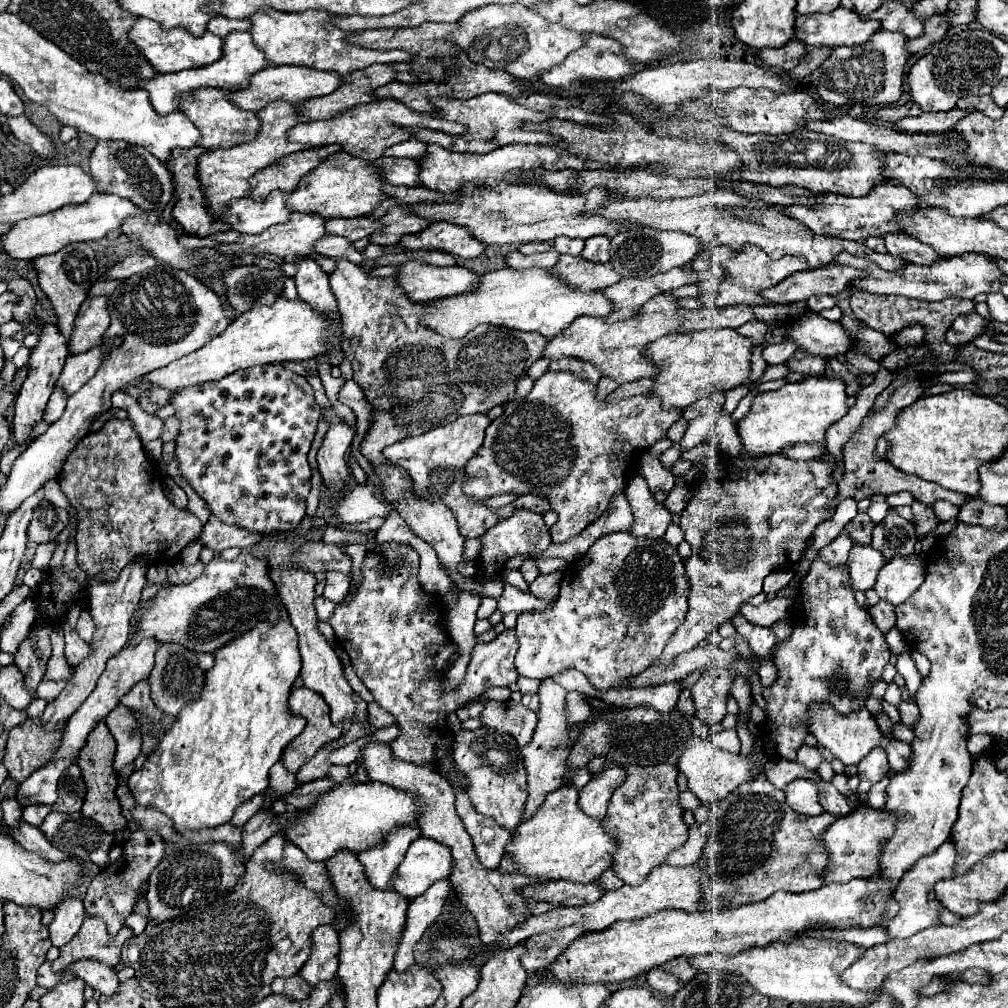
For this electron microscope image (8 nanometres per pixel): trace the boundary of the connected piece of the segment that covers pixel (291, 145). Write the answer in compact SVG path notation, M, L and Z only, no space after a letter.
M278 100L278 102L270 104L270 108L264 108L264 112L258 112L258 118L262 120L262 132L258 132L258 136L252 142L236 144L234 148L226 148L226 150L224 148L208 150L206 154L202 154L198 158L198 176L208 190L206 198L208 198L208 208L212 212L222 214L228 208L230 200L238 200L238 198L248 196L250 190L252 190L250 178L256 172L276 164L278 160L282 160L288 154L312 148L308 144L296 144L296 142L288 140L288 130L290 128L294 128L296 124L308 122L308 118L304 118L300 114L296 104L290 104L286 100Z

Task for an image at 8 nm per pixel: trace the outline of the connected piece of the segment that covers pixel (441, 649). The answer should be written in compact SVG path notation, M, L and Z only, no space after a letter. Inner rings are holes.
M400 544L400 556L368 556L362 564L364 580L356 588L352 602L338 604L328 622L334 628L334 634L336 634L336 640L340 642L340 646L348 652L356 676L372 692L374 700L382 708L386 708L386 712L390 712L396 718L396 724L400 726L400 736L390 744L394 756L398 756L400 760L406 760L406 762L436 766L434 750L438 746L438 738L446 734L448 712L458 710L472 698L480 696L486 688L510 686L518 680L518 672L514 668L518 636L514 630L504 630L496 640L492 640L488 644L476 644L472 650L470 664L468 664L466 680L458 688L442 694L438 688L436 674L438 674L438 670L444 668L444 664L450 660L450 656L458 652L458 648L454 646L454 642L448 638L448 634L440 626L440 620L444 616L444 604L420 588L416 574L418 574L418 554L406 544ZM398 558L406 558L406 570L398 568Z

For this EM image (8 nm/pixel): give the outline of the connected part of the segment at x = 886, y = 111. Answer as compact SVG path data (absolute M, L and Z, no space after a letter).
M908 102L908 104L904 104L904 106L888 106L888 108L880 108L878 112L876 112L876 116L880 118L880 120L886 120L886 122L898 122L898 120L902 120L902 118L906 118L908 114L910 114L910 108L914 106L914 102Z

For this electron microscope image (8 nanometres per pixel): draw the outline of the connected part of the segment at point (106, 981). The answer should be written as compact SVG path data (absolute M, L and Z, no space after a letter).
M82 958L76 960L74 964L70 964L64 972L70 972L78 978L82 978L92 990L98 990L100 994L112 996L114 992L118 992L118 970L98 962L98 960L90 960L90 958Z

